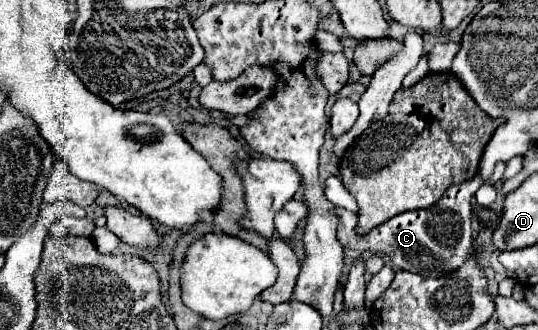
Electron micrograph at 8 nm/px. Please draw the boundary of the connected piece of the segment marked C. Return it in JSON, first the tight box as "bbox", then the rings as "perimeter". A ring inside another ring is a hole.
{"bbox":[335,177,483,277],"perimeter":[[[475,177],[471,181],[465,181],[461,185],[453,185],[437,205],[431,205],[429,209],[417,209],[399,213],[397,217],[377,225],[365,235],[359,235],[355,231],[357,215],[343,207],[335,207],[335,213],[339,217],[337,225],[337,239],[343,247],[355,249],[361,253],[373,253],[389,257],[391,263],[397,269],[421,273],[423,277],[439,277],[449,271],[455,271],[459,265],[465,263],[465,259],[471,253],[473,237],[471,237],[471,197],[477,193],[477,189],[483,185],[481,177]]]}

